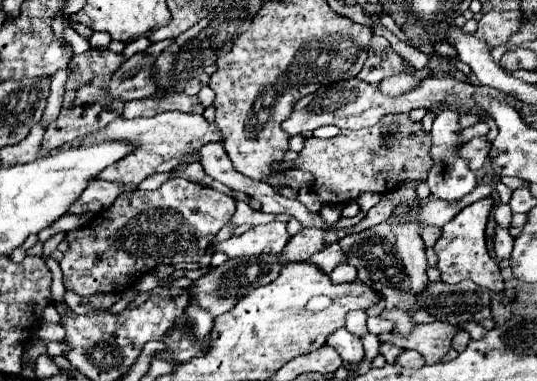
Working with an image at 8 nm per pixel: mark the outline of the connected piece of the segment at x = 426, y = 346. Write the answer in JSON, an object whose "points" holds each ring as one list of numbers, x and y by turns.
{"points":[[427,323,427,325,417,325,409,335,401,335,395,331,381,333,379,341,381,343,391,343,399,349,415,349,425,357,425,363,433,365,439,363,451,349,451,339,457,333,453,325,449,323]]}

